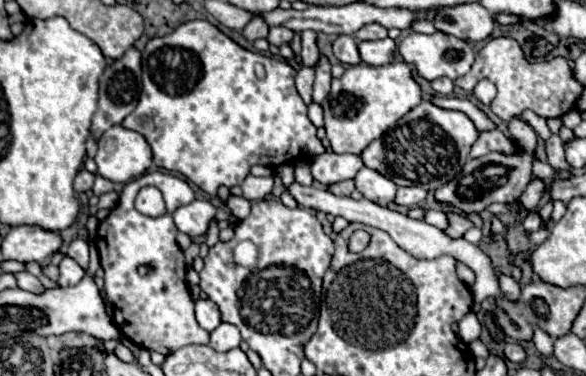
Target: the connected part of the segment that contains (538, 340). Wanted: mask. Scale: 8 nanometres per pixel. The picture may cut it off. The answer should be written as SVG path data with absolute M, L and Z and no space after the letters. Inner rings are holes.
M535 327L533 343L535 343L535 347L537 347L537 351L539 351L541 355L545 355L545 357L553 355L553 339L551 339L545 331L541 331L541 329L537 329L537 327Z

